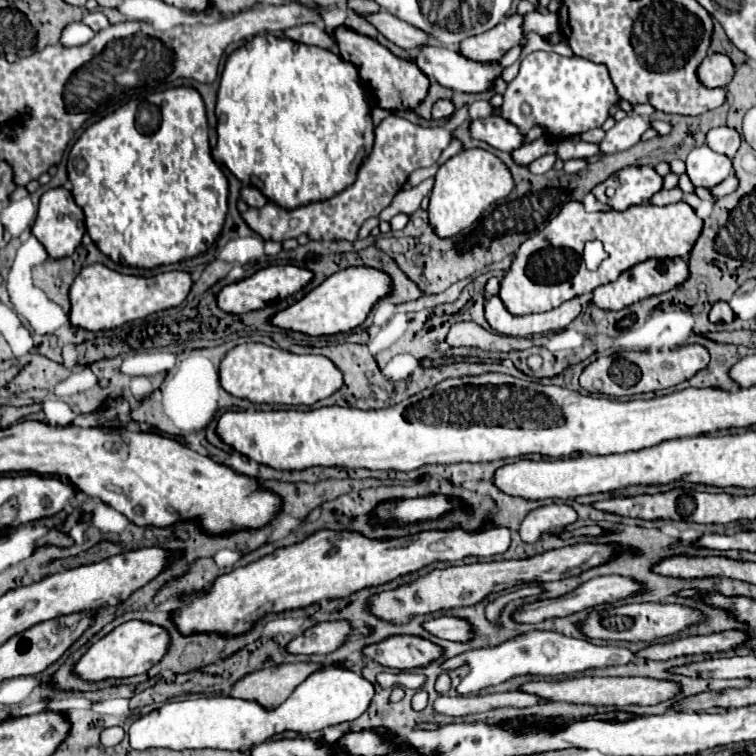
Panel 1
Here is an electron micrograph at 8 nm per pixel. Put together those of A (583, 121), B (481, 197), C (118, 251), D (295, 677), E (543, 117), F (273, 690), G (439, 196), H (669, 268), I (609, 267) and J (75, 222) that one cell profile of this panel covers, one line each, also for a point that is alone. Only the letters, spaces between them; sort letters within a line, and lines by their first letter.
A E
B G
C
D F
H
I
J

